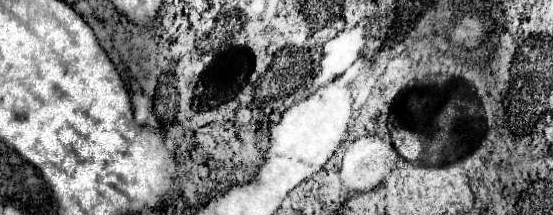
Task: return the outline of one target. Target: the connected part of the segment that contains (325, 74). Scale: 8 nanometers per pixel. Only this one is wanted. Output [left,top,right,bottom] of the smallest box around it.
[304,21,370,95]

